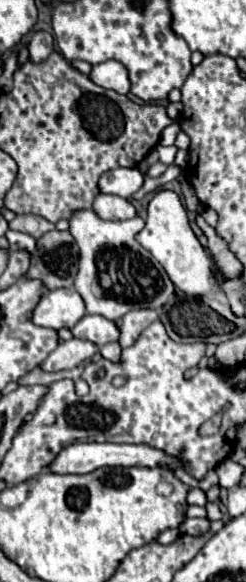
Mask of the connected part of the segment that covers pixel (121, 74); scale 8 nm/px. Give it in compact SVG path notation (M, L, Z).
M105 61L101 65L95 65L89 73L89 79L103 87L103 89L111 89L117 91L121 95L129 93L129 77L127 77L127 69L123 69L123 65L119 65L119 61Z

